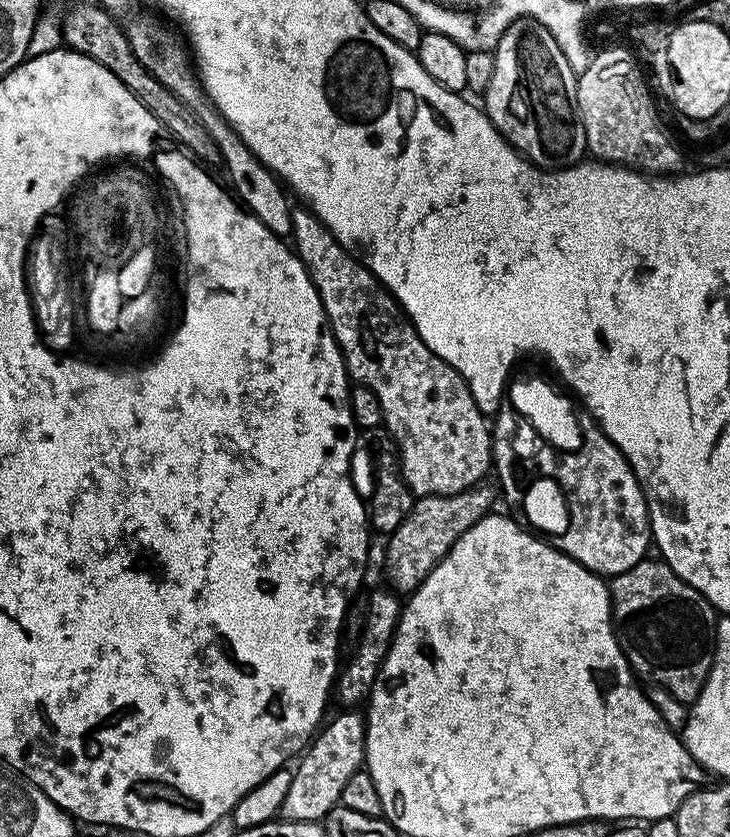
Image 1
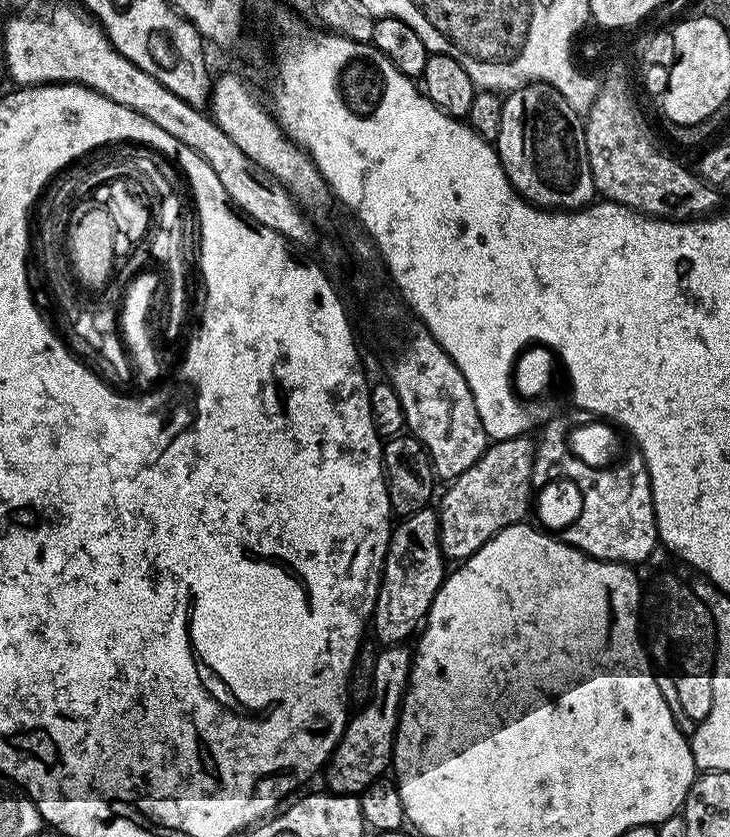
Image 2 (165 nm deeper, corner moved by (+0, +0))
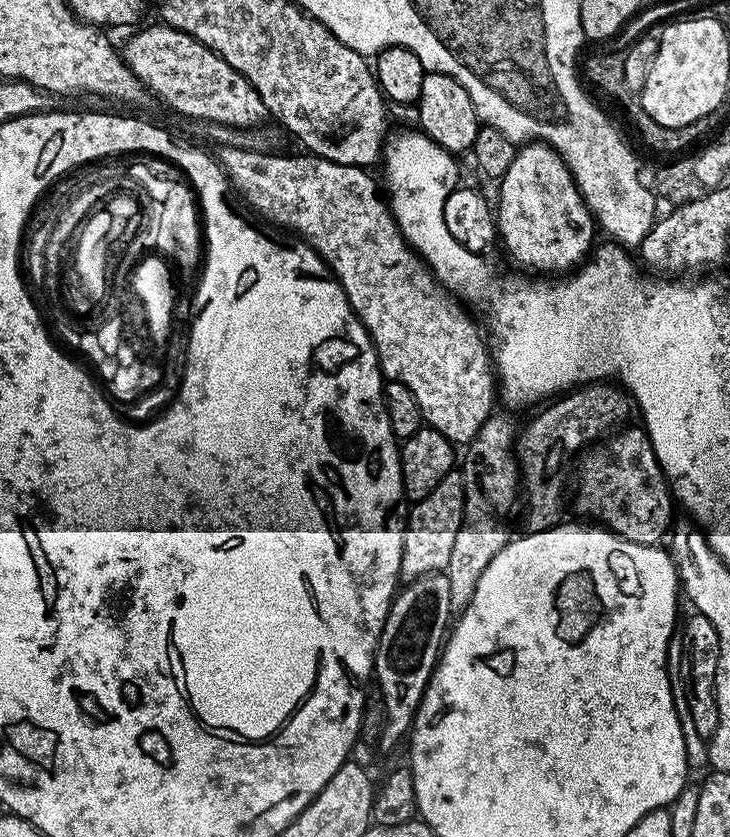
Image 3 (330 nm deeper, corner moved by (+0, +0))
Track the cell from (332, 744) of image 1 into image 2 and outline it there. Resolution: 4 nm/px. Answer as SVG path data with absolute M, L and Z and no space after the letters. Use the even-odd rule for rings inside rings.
M393 644L381 647L379 651L380 653L376 656L376 665L372 668L372 696L376 701L366 705L357 716L355 713L349 719L342 738L336 743L336 748L322 772L322 777L324 776L325 782L328 783L325 784L327 791L342 796L354 796L363 792L366 786L370 786L370 782L381 779L392 767L392 747L396 741L396 723L400 717L400 703L404 697L404 691L408 688L413 649L404 644Z

